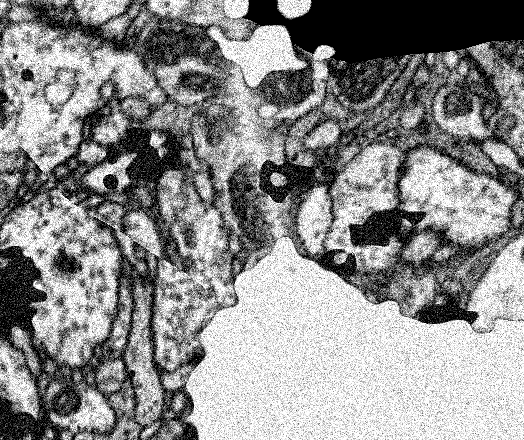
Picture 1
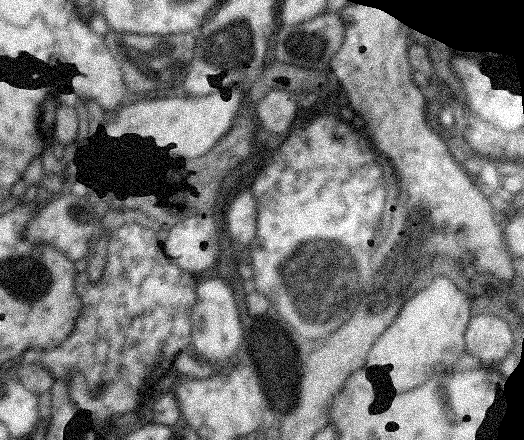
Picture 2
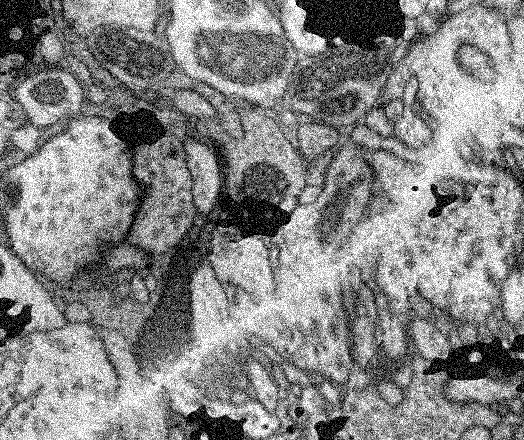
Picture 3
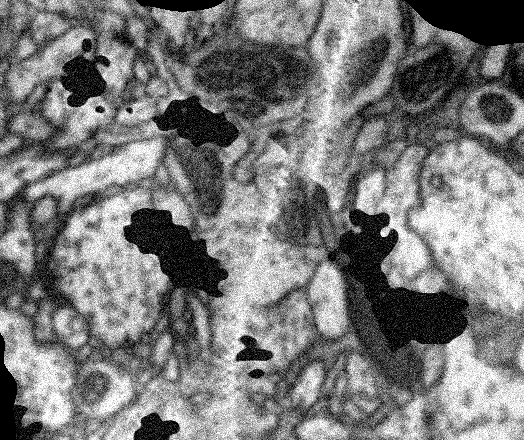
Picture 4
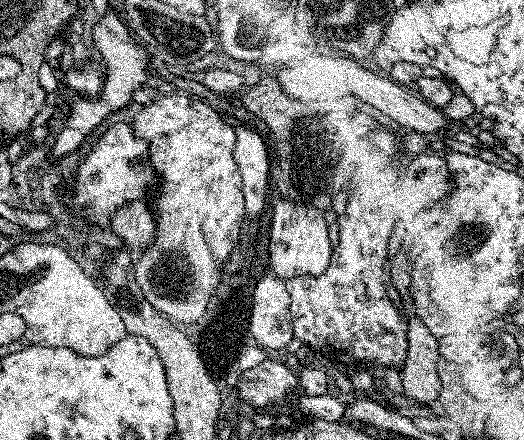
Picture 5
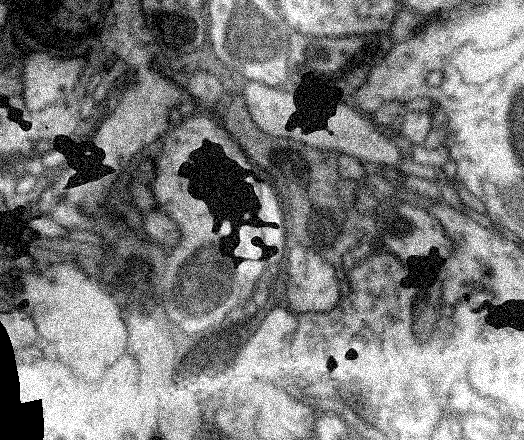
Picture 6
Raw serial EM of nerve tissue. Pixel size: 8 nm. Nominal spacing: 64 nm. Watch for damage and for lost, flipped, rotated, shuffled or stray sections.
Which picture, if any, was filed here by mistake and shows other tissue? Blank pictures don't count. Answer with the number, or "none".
none

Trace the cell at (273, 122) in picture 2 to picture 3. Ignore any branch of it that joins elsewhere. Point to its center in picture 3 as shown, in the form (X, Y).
(189, 102)

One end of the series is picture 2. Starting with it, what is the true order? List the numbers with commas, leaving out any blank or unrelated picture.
2, 6, 5, 1, 3, 4

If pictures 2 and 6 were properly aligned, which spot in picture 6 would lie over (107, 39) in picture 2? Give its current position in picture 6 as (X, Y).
(383, 50)

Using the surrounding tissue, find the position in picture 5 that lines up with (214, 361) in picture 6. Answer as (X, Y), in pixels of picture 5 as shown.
(231, 341)

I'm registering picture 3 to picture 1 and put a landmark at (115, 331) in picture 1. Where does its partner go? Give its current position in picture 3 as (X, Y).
(416, 295)

